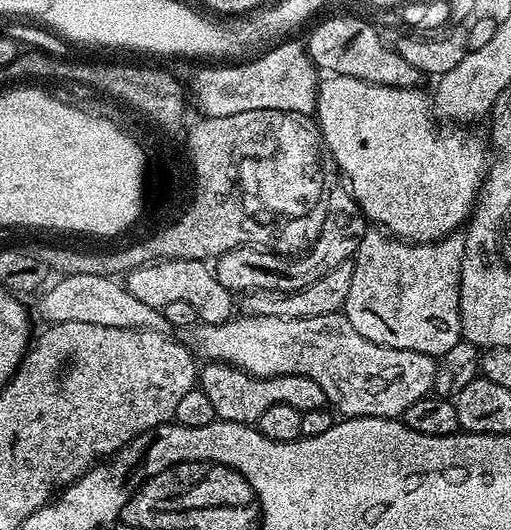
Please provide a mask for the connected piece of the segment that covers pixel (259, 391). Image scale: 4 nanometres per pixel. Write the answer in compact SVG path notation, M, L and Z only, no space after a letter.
M207 362L198 371L198 389L209 396L213 404L213 412L220 422L258 423L261 412L265 412L273 404L293 404L298 410L318 410L328 405L325 392L321 392L321 384L309 380L309 376L273 376L272 378L254 378L228 362Z

